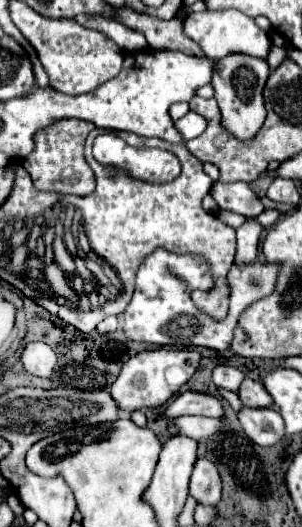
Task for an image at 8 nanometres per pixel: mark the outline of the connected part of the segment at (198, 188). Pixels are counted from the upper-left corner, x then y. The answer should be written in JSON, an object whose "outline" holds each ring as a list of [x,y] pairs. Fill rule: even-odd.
{"outline":[[[95,128],[89,133],[85,142],[84,155],[89,167],[93,169],[93,173],[97,177],[97,189],[93,195],[82,197],[82,226],[91,249],[101,259],[111,263],[111,267],[117,271],[117,275],[123,283],[123,293],[113,303],[91,309],[89,313],[75,311],[65,305],[57,305],[57,301],[51,301],[51,299],[45,299],[45,307],[53,315],[63,317],[63,321],[67,321],[67,313],[69,313],[69,317],[75,319],[73,325],[77,325],[77,329],[91,333],[103,317],[123,313],[123,309],[127,307],[127,303],[131,301],[131,295],[133,295],[133,279],[135,279],[139,263],[157,247],[165,247],[165,249],[179,253],[179,255],[199,253],[209,261],[211,273],[215,279],[215,289],[209,293],[195,291],[193,301],[199,307],[203,307],[203,311],[207,311],[211,317],[223,319],[227,315],[227,307],[229,307],[227,273],[235,261],[233,259],[233,255],[235,255],[235,229],[225,225],[217,215],[205,213],[201,207],[201,199],[209,193],[209,187],[213,185],[213,179],[209,179],[209,175],[205,175],[205,171],[203,171],[203,163],[197,161],[187,151],[185,143],[171,145],[161,139],[143,139],[139,135],[119,131],[115,135],[125,139],[125,143],[129,143],[131,147],[159,147],[159,149],[165,149],[169,153],[177,155],[177,159],[181,161],[183,171],[175,181],[171,181],[167,185],[139,183],[139,181],[131,179],[127,173],[117,172],[117,170],[95,161],[92,154],[93,143],[95,137],[104,131],[105,129]]]}

